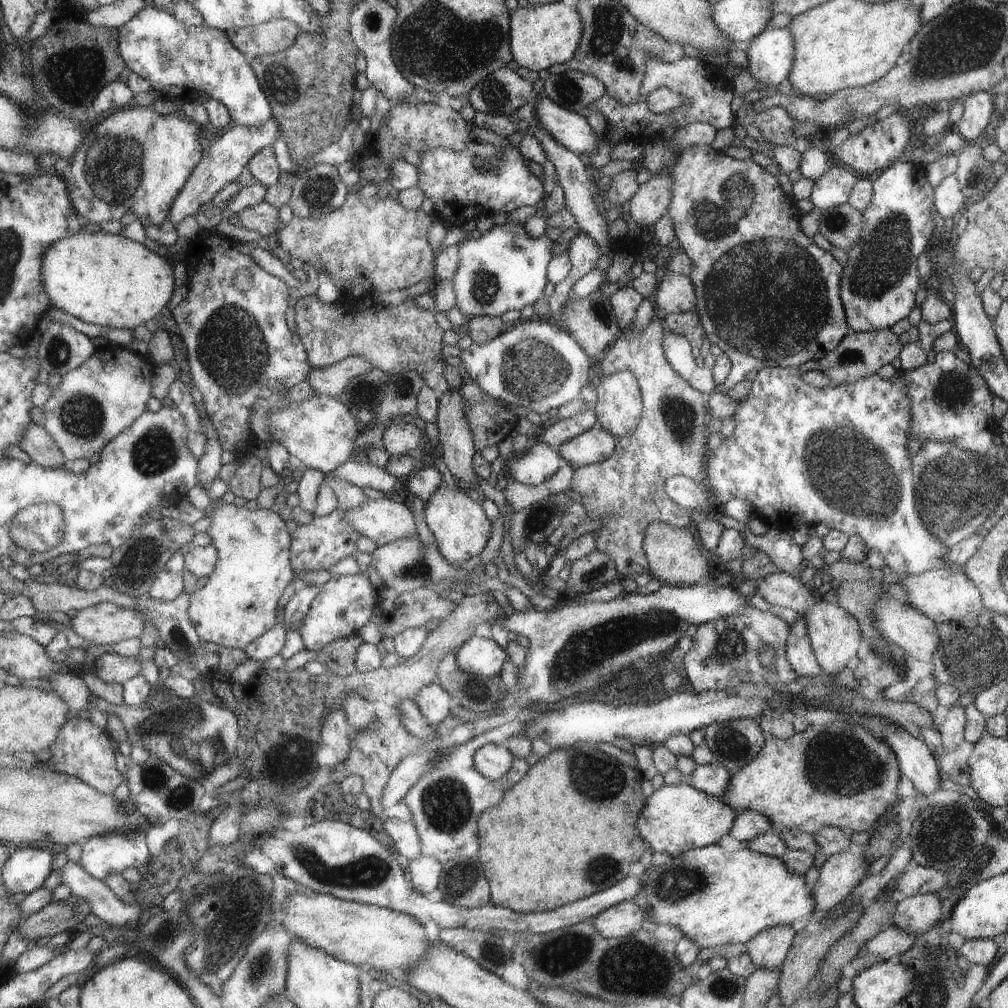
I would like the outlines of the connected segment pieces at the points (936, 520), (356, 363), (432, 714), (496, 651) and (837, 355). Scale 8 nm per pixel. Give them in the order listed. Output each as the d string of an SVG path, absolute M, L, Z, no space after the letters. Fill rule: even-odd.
M925 441L910 458L916 514L922 526L945 549L981 529L989 513L1005 494L1006 476L987 458L977 458L945 442Z
M348 357L346 360L327 367L313 367L306 382L313 388L316 396L326 395L336 398L346 392L351 380L358 379L360 375L366 375L372 369L375 368L367 360L360 357Z
M432 683L417 694L414 702L431 725L440 726L452 712L451 698L447 690L439 684Z
M472 635L459 649L457 663L461 669L481 677L495 677L505 664L505 652L493 640Z
M890 328L866 332L853 331L851 334L847 334L838 346L816 361L817 371L827 376L835 387L852 384L870 375L876 375L879 368L890 364L894 358L898 358L901 348L898 337Z

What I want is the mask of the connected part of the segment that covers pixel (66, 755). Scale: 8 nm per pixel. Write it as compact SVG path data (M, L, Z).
M77 717L69 719L49 751L51 758L44 765L47 766L46 768L78 777L101 793L114 793L121 786L121 782L124 782L124 775L118 768L118 760L107 731L101 730L99 726L95 726L90 721Z

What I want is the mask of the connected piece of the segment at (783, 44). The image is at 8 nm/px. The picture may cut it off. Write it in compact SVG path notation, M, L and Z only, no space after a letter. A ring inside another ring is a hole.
M766 27L747 48L747 72L762 85L777 87L793 65L794 39L789 30Z

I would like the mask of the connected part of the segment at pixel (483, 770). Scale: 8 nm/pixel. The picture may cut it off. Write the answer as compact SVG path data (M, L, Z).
M485 744L473 757L474 769L489 781L498 780L512 764L512 757L503 744Z

